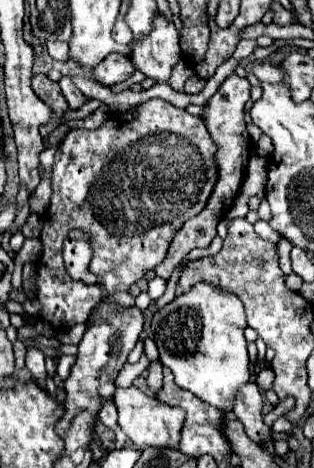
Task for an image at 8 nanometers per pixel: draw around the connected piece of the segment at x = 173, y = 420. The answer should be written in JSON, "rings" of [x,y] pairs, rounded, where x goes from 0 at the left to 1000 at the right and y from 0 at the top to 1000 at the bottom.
{"rings":[[[417,823],[404,831],[373,827],[360,857],[379,878],[379,908],[398,929],[443,955],[564,955],[570,951],[570,921],[583,912],[583,878],[564,878],[525,861],[506,861],[494,844],[468,844],[449,827]]]}

